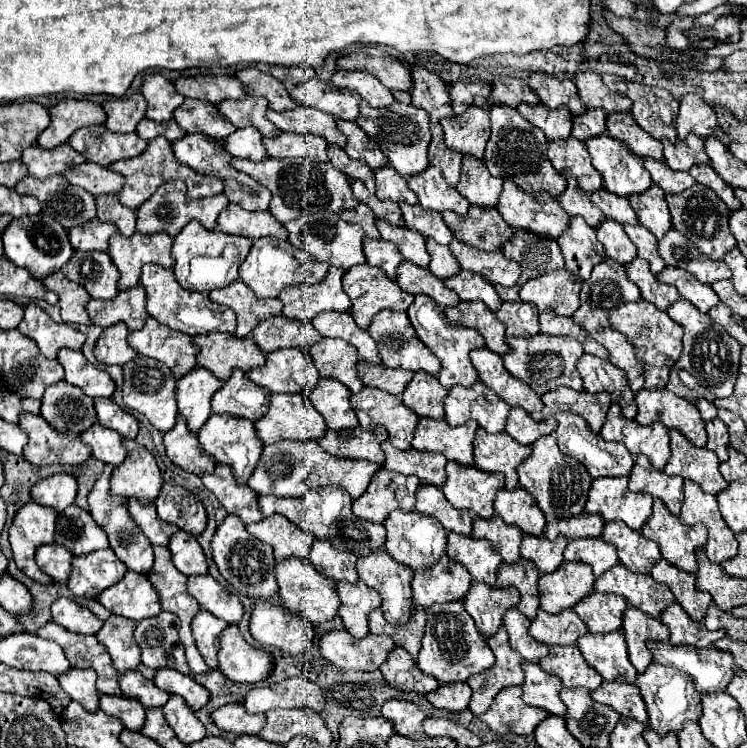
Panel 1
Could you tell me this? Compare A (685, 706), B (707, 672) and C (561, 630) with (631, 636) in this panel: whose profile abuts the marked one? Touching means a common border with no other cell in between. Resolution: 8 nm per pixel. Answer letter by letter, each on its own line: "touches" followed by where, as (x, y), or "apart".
A: touches (645, 668)
B: touches (648, 647)
C: apart

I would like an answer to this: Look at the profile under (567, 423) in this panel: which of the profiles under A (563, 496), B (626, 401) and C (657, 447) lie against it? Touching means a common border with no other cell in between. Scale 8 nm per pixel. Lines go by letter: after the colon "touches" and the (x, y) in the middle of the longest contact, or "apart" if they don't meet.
A: touches (572, 456)
B: apart
C: touches (617, 441)

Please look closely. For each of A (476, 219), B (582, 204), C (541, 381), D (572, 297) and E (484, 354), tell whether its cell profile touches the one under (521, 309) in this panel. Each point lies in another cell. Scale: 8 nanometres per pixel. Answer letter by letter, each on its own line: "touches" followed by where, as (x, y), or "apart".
A: apart
B: apart
C: touches (522, 336)
D: touches (530, 303)
E: apart

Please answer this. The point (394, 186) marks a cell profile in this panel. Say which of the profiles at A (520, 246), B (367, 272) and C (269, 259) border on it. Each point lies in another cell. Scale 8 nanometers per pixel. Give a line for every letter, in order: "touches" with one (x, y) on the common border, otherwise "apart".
A: apart
B: apart
C: apart

